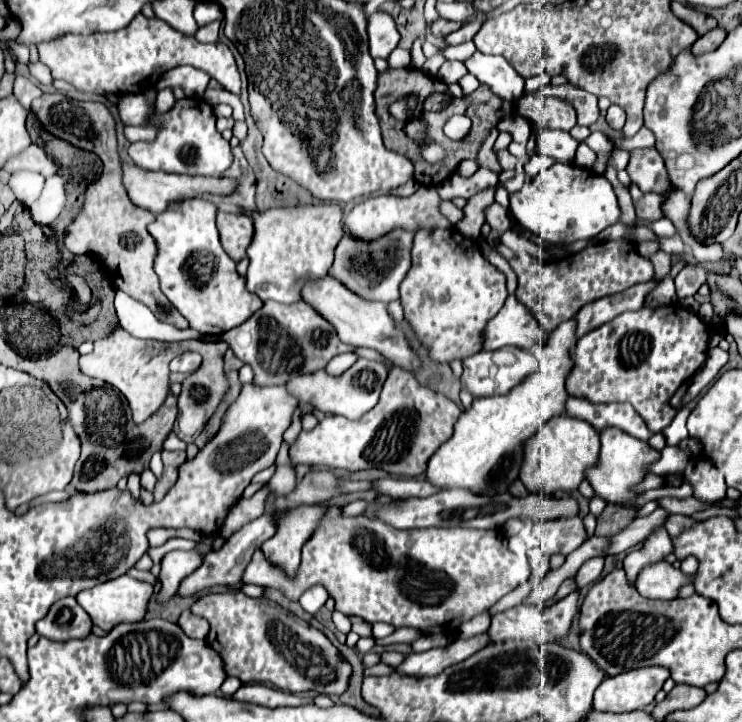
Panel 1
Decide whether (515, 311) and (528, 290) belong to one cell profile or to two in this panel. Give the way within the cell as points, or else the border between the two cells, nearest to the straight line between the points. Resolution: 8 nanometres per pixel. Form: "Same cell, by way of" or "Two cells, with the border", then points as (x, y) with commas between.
Two cells, with the border (514, 292), (517, 300), (531, 310), (539, 324), (543, 327), (543, 330), (546, 330), (548, 333)

